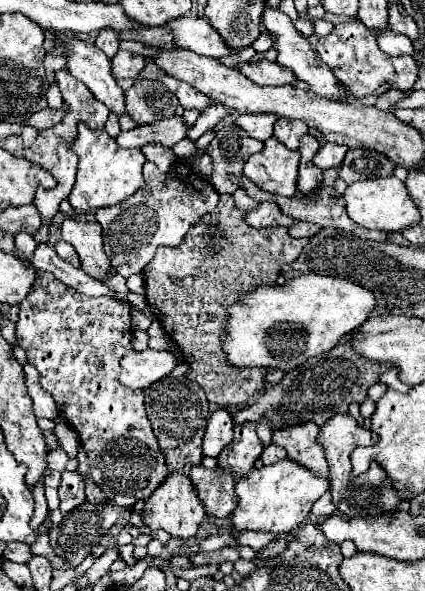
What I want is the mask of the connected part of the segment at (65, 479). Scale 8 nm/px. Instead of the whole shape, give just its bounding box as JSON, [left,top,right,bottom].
[58,472,86,512]

